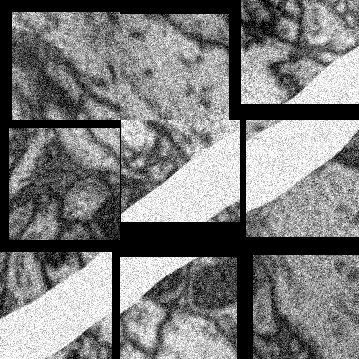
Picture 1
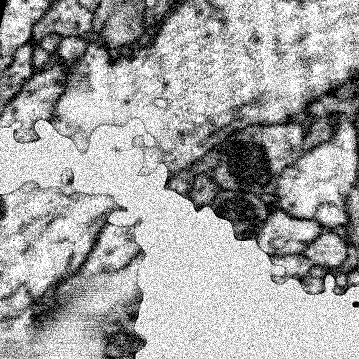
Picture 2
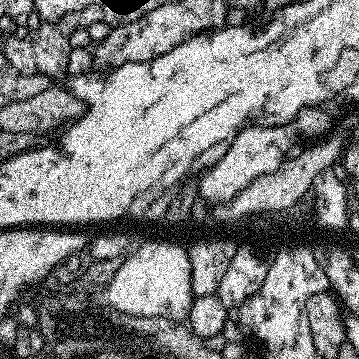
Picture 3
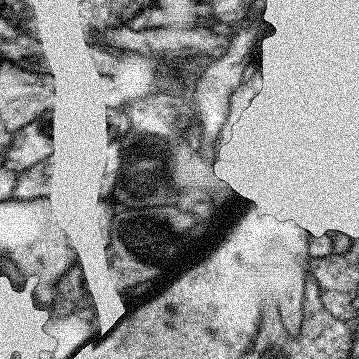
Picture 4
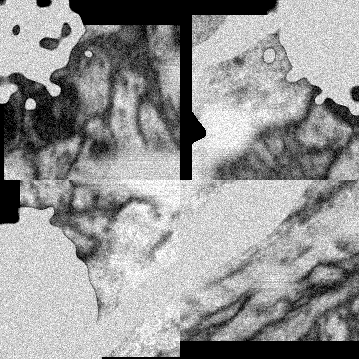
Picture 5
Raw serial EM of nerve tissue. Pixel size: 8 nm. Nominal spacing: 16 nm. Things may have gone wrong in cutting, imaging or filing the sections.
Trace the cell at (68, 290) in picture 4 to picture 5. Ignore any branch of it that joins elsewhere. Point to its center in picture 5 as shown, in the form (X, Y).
(314, 166)

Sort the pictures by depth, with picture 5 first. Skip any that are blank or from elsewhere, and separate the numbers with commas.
5, 3, 4, 1, 2

